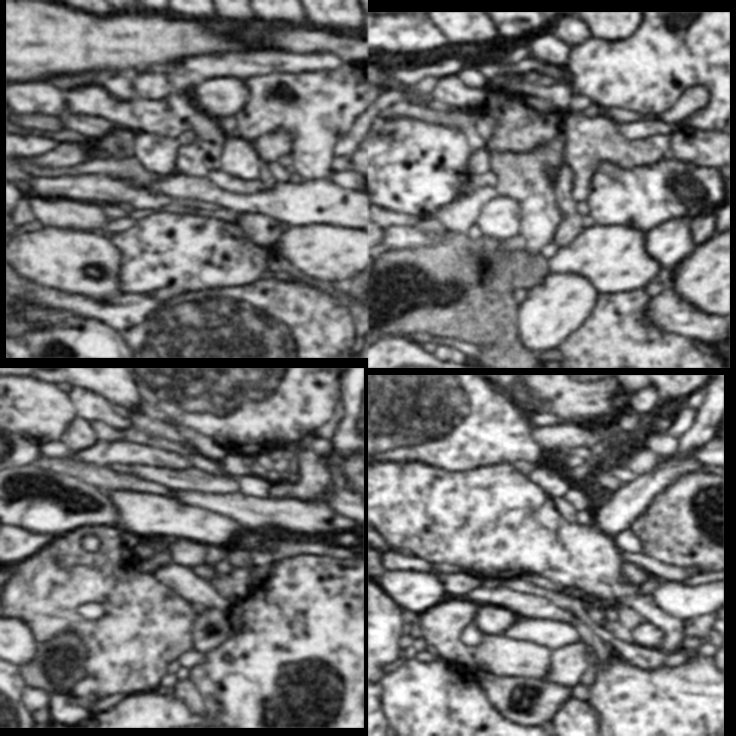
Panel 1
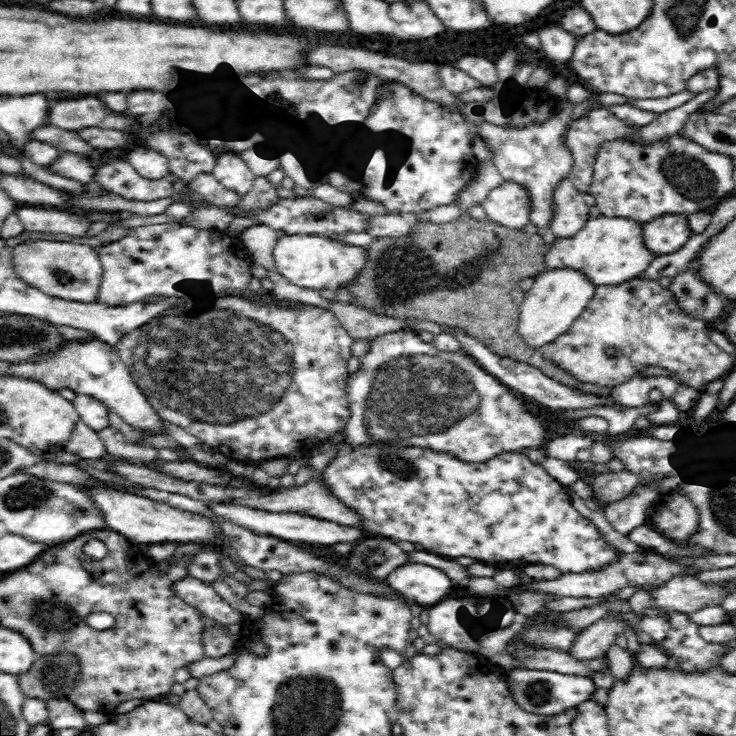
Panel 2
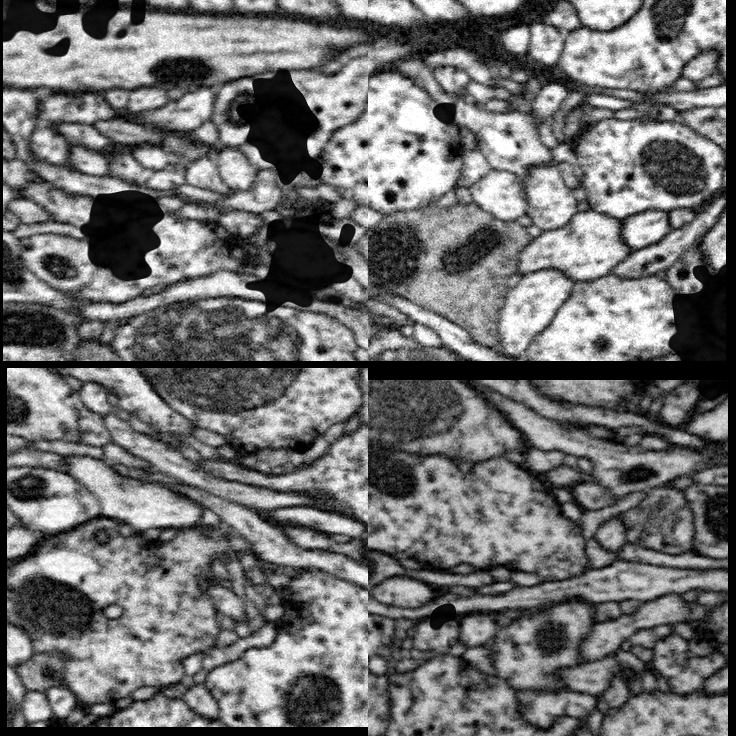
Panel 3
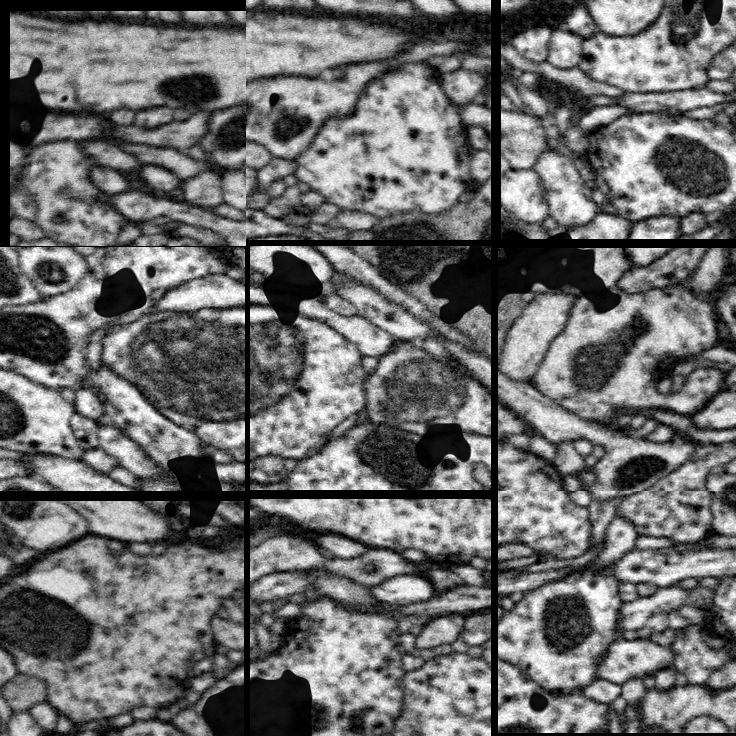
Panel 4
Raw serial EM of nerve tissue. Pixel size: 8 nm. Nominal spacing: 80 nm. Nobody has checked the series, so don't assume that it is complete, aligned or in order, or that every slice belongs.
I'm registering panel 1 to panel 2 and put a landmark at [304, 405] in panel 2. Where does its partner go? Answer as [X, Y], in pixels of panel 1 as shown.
[300, 396]

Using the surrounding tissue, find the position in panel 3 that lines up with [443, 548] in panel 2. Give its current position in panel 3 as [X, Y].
[434, 560]

